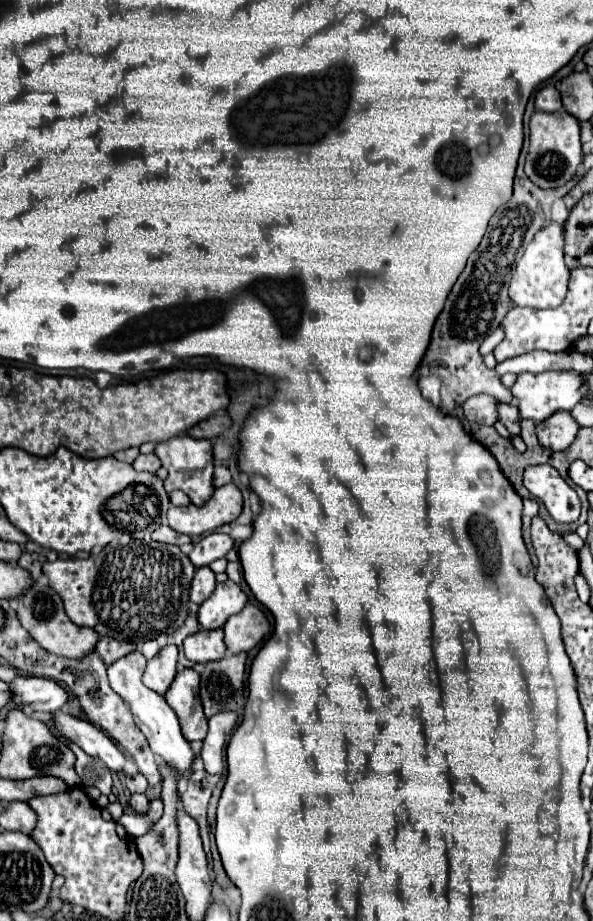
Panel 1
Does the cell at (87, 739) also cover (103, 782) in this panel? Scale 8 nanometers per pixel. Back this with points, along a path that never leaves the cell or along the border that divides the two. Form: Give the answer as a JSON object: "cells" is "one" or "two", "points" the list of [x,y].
{"cells":"two","points":[[67,741],[73,741],[89,756],[102,760],[112,773]]}

